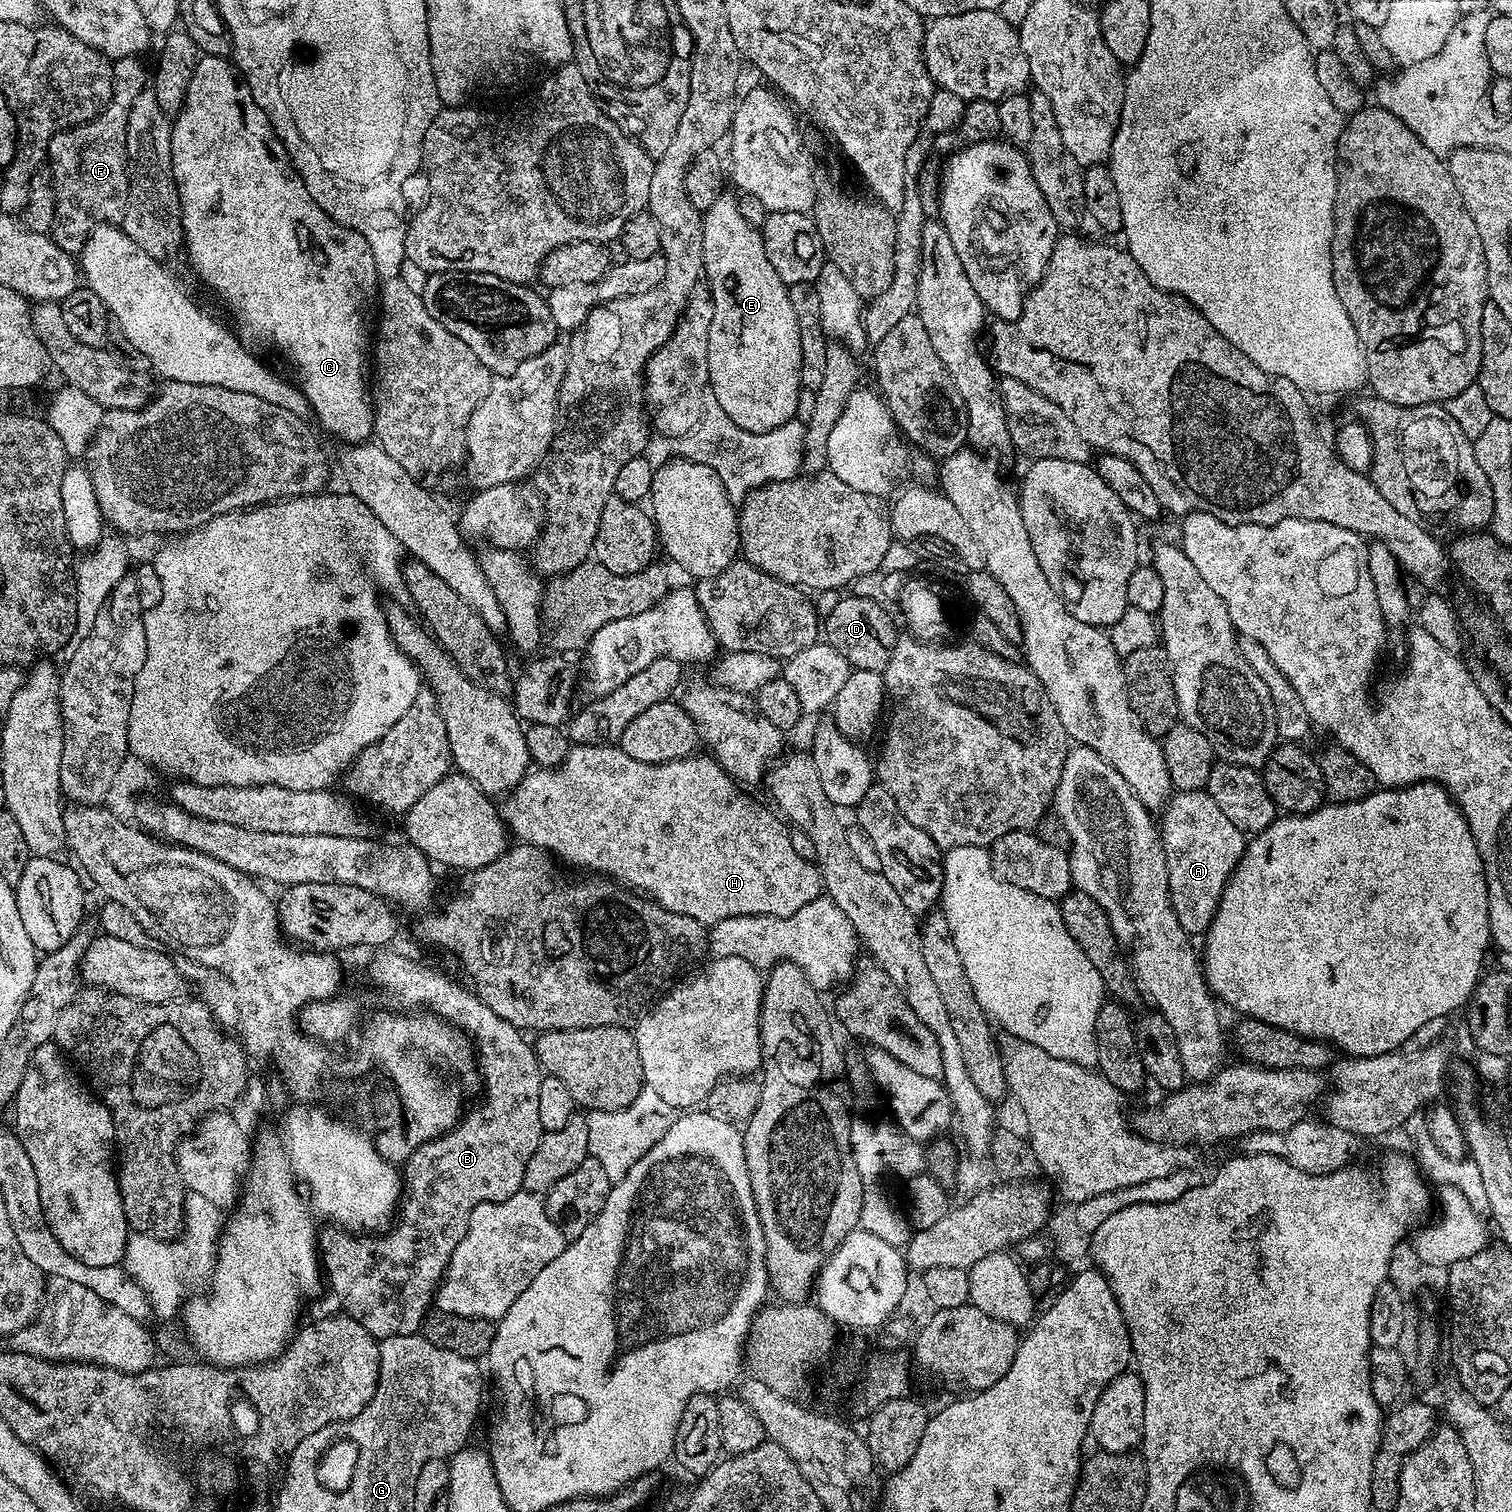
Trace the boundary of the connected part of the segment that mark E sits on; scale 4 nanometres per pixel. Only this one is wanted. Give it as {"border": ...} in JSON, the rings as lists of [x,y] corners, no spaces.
{"border":[[[731,194],[720,196],[718,202],[714,202],[714,206],[710,206],[710,210],[703,213],[703,218],[704,238],[702,254],[704,255],[706,288],[707,291],[711,292],[712,301],[714,302],[714,318],[710,322],[710,350],[708,351],[708,382],[710,385],[710,396],[715,404],[722,406],[722,410],[726,410],[726,414],[730,414],[732,421],[738,426],[742,426],[742,430],[750,430],[751,432],[769,432],[778,426],[782,426],[786,422],[797,419],[799,412],[796,411],[800,408],[800,395],[802,395],[800,386],[802,346],[800,345],[800,339],[798,338],[798,318],[794,314],[794,306],[790,306],[788,285],[782,282],[782,278],[778,278],[774,266],[770,266],[770,258],[766,258],[764,233],[761,229],[754,227],[750,222],[746,222],[746,218],[742,218],[742,210],[740,209],[735,195],[733,197]]]}

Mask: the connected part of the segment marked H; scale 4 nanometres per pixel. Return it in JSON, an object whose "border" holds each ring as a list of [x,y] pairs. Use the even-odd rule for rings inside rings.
{"border":[[[578,744],[569,747],[566,758],[556,768],[529,771],[520,781],[520,785],[499,801],[498,807],[509,833],[519,843],[528,844],[531,848],[542,848],[557,861],[565,860],[576,868],[589,868],[592,871],[589,873],[599,874],[629,890],[635,890],[639,895],[660,904],[666,910],[674,910],[674,914],[686,914],[686,918],[694,918],[705,926],[717,924],[722,922],[722,918],[731,916],[789,916],[802,910],[806,902],[815,900],[821,895],[820,869],[813,861],[798,858],[798,853],[794,851],[794,846],[788,837],[789,825],[771,807],[763,808],[758,801],[751,800],[743,791],[747,792],[733,780],[732,775],[715,758],[708,754],[705,756],[693,754],[680,760],[651,764],[635,761],[619,746]]]}

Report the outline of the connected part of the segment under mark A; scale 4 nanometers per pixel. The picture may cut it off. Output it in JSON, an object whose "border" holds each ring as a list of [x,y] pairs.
{"border":[[[1201,790],[1199,792],[1176,792],[1175,795],[1169,799],[1168,803],[1164,805],[1162,815],[1164,815],[1164,817],[1161,819],[1159,818],[1158,820],[1158,839],[1160,844],[1164,847],[1164,853],[1166,854],[1168,893],[1170,894],[1172,909],[1174,910],[1174,914],[1178,918],[1178,922],[1182,926],[1184,932],[1189,934],[1195,934],[1195,932],[1200,932],[1200,934],[1207,933],[1208,926],[1216,913],[1218,902],[1224,893],[1224,887],[1228,885],[1228,877],[1231,876],[1233,870],[1238,866],[1238,862],[1244,853],[1244,846],[1246,843],[1245,833],[1240,832],[1238,826],[1234,826],[1234,822],[1230,822],[1230,818],[1226,818],[1226,814],[1222,814],[1218,802],[1214,802],[1214,798],[1210,798],[1210,794],[1206,790]]]}

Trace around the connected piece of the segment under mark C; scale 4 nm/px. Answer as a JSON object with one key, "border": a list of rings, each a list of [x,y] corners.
{"border":[[[201,55],[198,66],[192,68],[192,77],[190,78],[190,90],[186,90],[186,102],[184,108],[180,111],[180,115],[175,117],[172,126],[172,169],[174,170],[174,182],[176,183],[176,189],[178,190],[178,198],[180,199],[180,217],[182,218],[182,226],[184,227],[184,248],[186,253],[188,252],[188,260],[192,263],[194,271],[200,275],[200,280],[209,288],[212,292],[217,292],[218,295],[224,299],[226,307],[232,311],[232,316],[236,319],[236,324],[240,327],[239,333],[243,336],[249,336],[252,340],[265,340],[268,344],[273,344],[276,348],[281,348],[284,351],[284,356],[289,360],[290,363],[296,367],[298,372],[298,387],[304,392],[306,398],[310,402],[310,406],[313,408],[313,414],[315,416],[315,423],[321,424],[326,431],[332,436],[337,436],[338,439],[342,440],[345,445],[359,444],[367,441],[369,437],[373,435],[374,429],[372,426],[372,413],[374,411],[373,405],[370,403],[370,392],[364,389],[364,351],[369,351],[370,340],[364,337],[364,319],[368,316],[368,307],[373,307],[374,301],[378,296],[378,279],[376,280],[376,272],[378,272],[378,265],[374,262],[374,256],[371,254],[370,246],[366,242],[366,238],[362,238],[361,234],[355,232],[352,228],[342,226],[338,222],[334,222],[333,218],[330,218],[329,214],[326,214],[326,210],[322,210],[322,206],[318,206],[318,203],[314,202],[313,198],[310,198],[310,193],[306,190],[306,186],[302,182],[300,173],[292,167],[292,159],[288,157],[288,151],[285,150],[284,144],[276,137],[276,131],[270,126],[270,122],[266,118],[266,114],[262,110],[262,106],[258,106],[258,102],[254,102],[254,94],[248,89],[248,85],[244,83],[239,71],[234,67],[231,59],[222,56],[205,56]]]}

